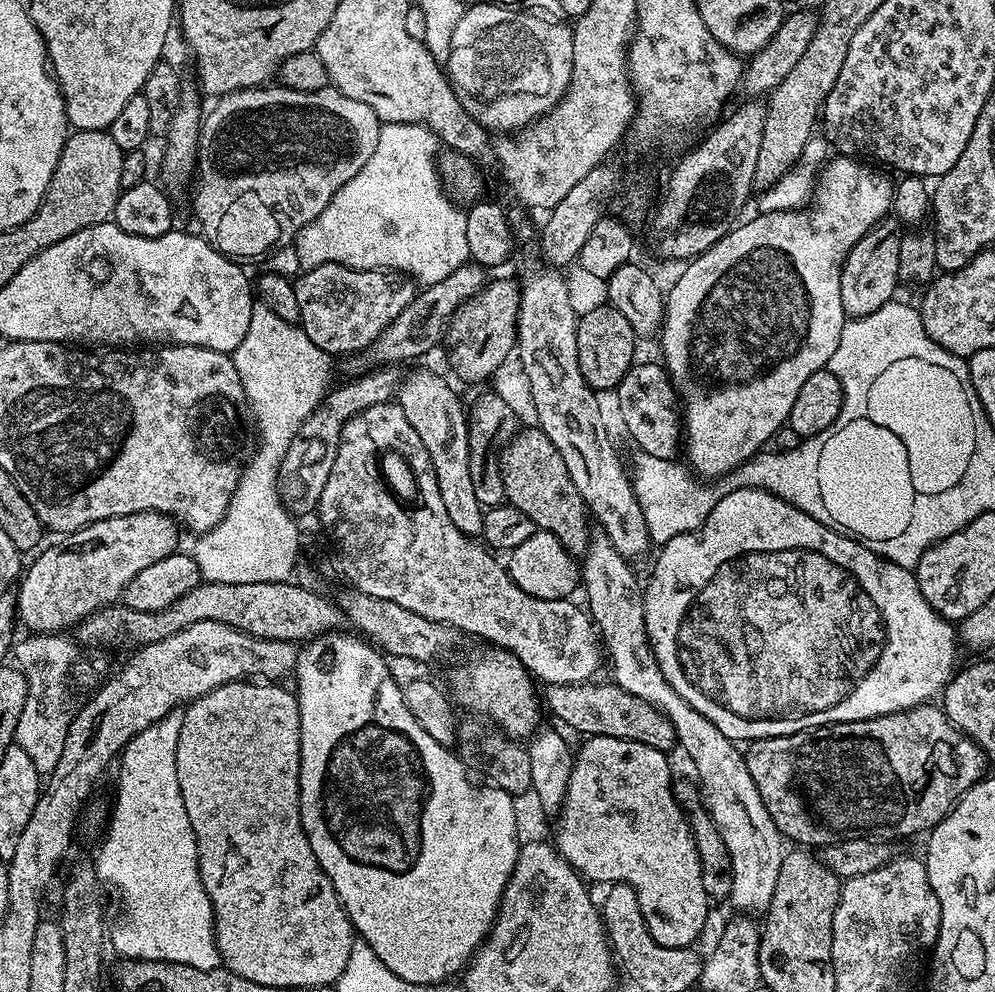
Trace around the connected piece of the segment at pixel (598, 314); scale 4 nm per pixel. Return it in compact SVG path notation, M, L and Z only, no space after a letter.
M601 302L597 308L592 308L588 313L581 315L576 321L578 326L578 366L582 370L582 378L593 390L600 388L615 389L621 378L628 373L636 356L636 331L626 322L623 314L607 302Z

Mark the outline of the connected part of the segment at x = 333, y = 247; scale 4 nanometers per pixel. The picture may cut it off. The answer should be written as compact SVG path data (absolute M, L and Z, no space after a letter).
M381 123L378 146L370 162L334 194L330 206L322 210L314 222L310 222L296 235L294 249L300 259L301 269L307 270L323 264L341 264L347 268L365 270L395 270L411 274L421 285L442 282L442 278L454 274L458 266L469 263L466 246L466 212L453 200L440 183L438 171L438 139L436 133L425 124Z

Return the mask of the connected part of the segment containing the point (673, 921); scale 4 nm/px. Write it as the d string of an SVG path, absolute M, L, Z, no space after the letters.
M590 736L583 741L585 744L578 748L572 762L572 773L570 774L570 784L566 790L564 805L560 808L556 824L556 840L554 847L559 852L560 857L568 863L571 868L575 868L585 881L593 882L597 880L603 886L611 885L613 882L628 884L634 893L635 903L638 905L639 915L646 929L647 935L656 944L657 949L667 950L670 948L690 948L697 942L700 931L704 928L704 923L708 920L708 904L710 897L708 890L702 886L702 866L698 858L696 842L692 837L692 826L688 823L685 809L676 798L674 791L674 775L668 769L669 757L665 753L654 750L654 746L642 746L642 742L630 742L622 738L610 738L609 736Z

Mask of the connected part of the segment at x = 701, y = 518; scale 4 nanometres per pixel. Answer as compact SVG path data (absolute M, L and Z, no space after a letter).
M637 451L635 455L632 464L630 460L630 479L634 494L642 506L642 518L646 518L646 530L650 534L653 545L663 546L666 542L670 542L670 538L674 538L678 534L692 532L695 528L700 528L702 522L706 522L710 510L714 510L718 499L718 492L708 485L711 483L697 478L683 463L680 465L680 462L676 460L654 458L654 454L646 454L641 451Z

